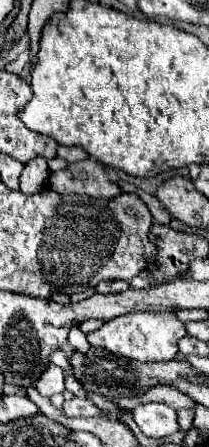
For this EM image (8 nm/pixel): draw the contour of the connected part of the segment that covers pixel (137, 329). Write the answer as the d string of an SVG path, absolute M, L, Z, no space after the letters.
M129 313L107 321L101 329L87 335L89 343L103 347L115 355L135 359L135 361L169 361L177 357L177 341L185 337L187 331L183 323L171 313Z

